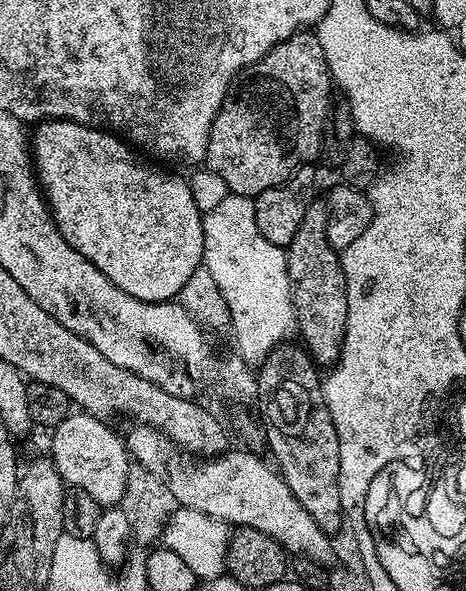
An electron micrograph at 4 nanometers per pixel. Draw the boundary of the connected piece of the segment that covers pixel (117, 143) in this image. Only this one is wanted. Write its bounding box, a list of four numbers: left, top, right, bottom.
[32,120,203,304]

